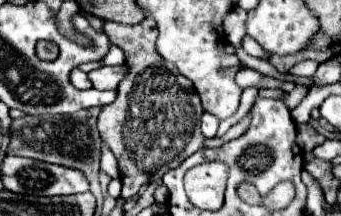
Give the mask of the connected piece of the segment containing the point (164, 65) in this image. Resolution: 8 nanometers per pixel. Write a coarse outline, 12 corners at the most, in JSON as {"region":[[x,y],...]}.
{"region":[[104,22],[128,72],[98,130],[122,198],[204,146],[190,80],[158,30]]}

